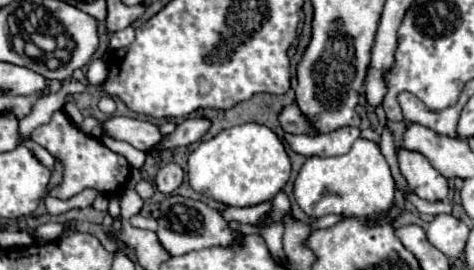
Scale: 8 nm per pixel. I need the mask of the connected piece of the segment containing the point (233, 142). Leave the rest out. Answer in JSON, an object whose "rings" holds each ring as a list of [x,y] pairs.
{"rings":[[[245,123],[221,131],[199,147],[189,157],[187,177],[189,185],[219,203],[231,207],[251,207],[263,201],[271,201],[289,181],[291,161],[277,135],[257,123]]]}

